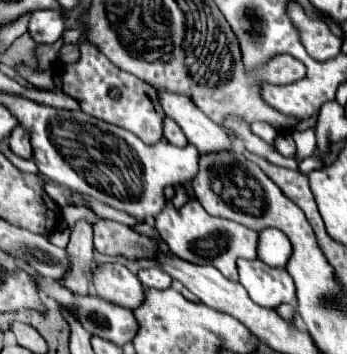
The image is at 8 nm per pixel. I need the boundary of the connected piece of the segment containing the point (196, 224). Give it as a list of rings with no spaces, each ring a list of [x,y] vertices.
[[[190,200],[182,208],[174,208],[170,202],[166,202],[166,208],[162,208],[162,212],[156,216],[154,228],[168,244],[172,254],[192,264],[210,264],[216,270],[220,270],[228,280],[234,280],[234,282],[238,282],[236,260],[238,258],[252,260],[258,256],[256,254],[258,232],[244,228],[242,224],[234,224],[226,218],[210,216],[198,200]]]

